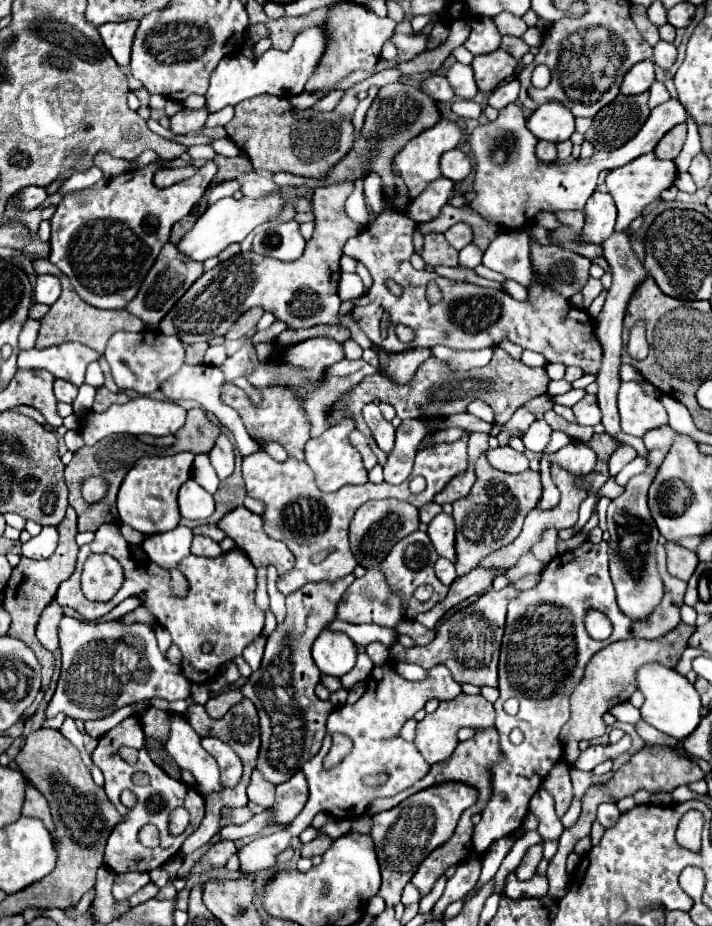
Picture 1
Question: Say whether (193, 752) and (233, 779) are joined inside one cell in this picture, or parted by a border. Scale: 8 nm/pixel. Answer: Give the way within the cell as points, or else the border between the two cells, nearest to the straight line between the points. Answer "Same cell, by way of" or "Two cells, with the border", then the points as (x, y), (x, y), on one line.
Two cells, with the border (202, 738), (201, 743), (205, 751), (213, 756), (213, 759), (215, 759), (219, 766), (220, 782), (224, 788)

